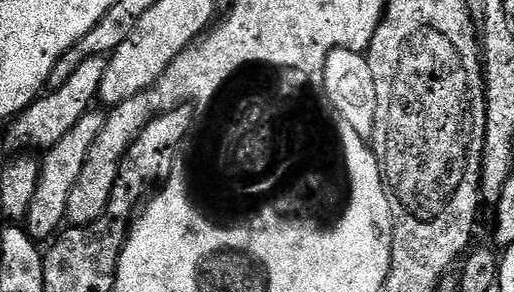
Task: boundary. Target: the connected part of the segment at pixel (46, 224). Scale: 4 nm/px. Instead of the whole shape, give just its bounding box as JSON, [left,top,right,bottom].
[24,112,106,243]

